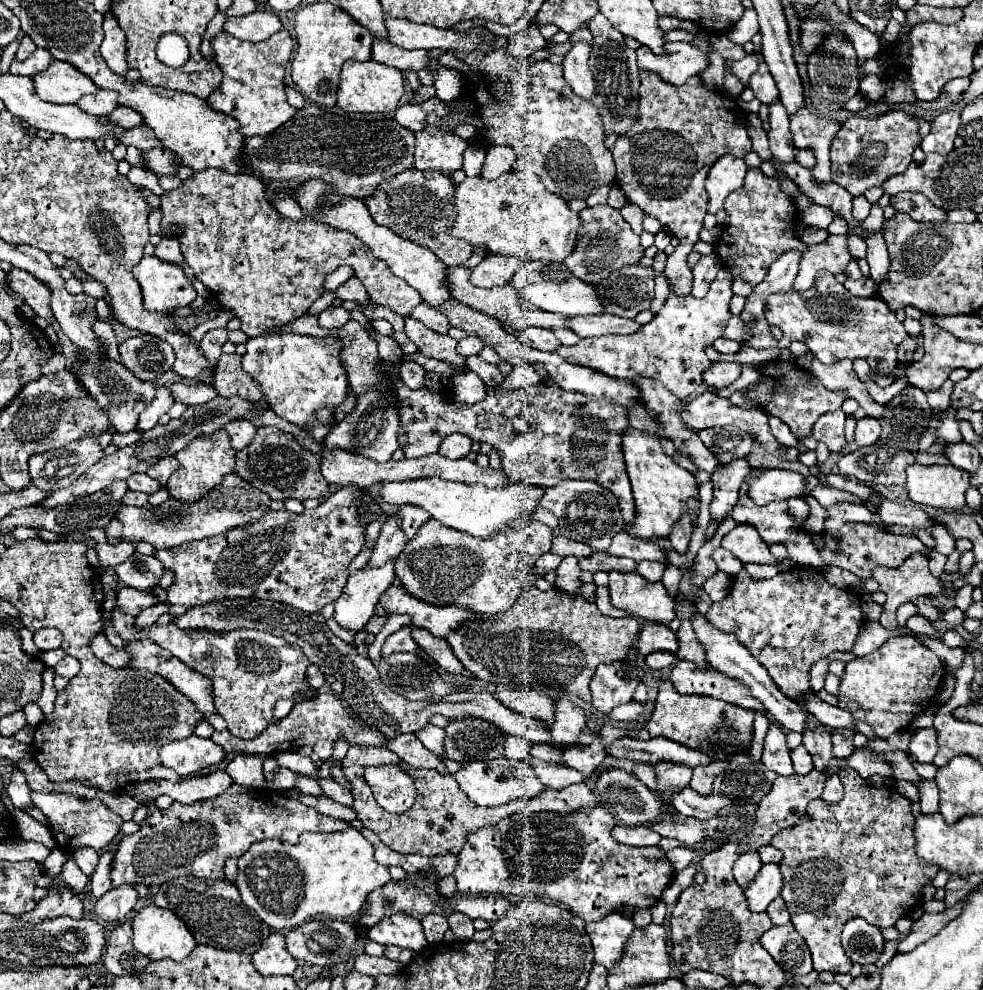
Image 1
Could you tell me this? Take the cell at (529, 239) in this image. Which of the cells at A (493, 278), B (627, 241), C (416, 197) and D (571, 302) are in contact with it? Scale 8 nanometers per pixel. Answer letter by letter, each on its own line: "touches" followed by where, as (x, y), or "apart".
A: touches (508, 255)
B: touches (576, 238)
C: touches (452, 224)
D: touches (543, 260)

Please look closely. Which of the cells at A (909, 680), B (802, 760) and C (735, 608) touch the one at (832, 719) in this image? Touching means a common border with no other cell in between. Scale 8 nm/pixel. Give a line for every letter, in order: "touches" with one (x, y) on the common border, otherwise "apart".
A: touches (846, 710)
B: apart
C: touches (803, 695)

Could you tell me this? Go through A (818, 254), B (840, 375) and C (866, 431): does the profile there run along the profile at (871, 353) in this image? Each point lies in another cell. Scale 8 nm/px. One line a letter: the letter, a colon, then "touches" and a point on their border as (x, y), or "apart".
A: touches (815, 279)
B: touches (829, 364)
C: apart

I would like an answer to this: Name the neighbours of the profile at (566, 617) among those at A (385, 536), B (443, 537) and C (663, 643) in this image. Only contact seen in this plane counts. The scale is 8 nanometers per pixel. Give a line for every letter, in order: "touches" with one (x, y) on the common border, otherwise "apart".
A: apart
B: touches (522, 592)
C: touches (637, 635)

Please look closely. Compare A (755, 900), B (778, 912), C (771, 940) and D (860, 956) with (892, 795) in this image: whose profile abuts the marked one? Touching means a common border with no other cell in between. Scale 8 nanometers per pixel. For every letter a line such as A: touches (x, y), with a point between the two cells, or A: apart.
A: touches (782, 878)
B: touches (786, 907)
C: touches (805, 941)
D: touches (842, 929)

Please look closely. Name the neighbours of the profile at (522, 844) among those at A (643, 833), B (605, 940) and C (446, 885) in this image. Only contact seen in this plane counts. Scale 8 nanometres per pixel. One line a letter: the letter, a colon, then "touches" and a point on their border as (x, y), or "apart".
A: touches (628, 844)
B: touches (605, 916)
C: touches (456, 883)

